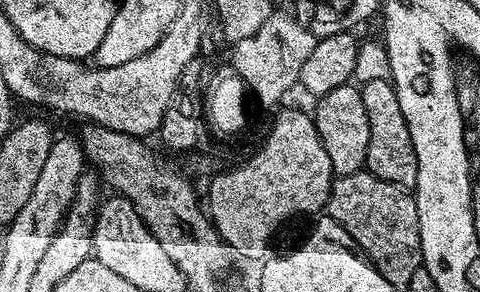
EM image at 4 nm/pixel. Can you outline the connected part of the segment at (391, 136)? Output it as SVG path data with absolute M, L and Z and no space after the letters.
M385 76L382 77L374 77L360 85L370 128L365 168L388 183L413 190L418 178L416 147L412 147L412 135L408 135L408 123L404 123L404 111L400 111L400 99L396 99L394 86Z

